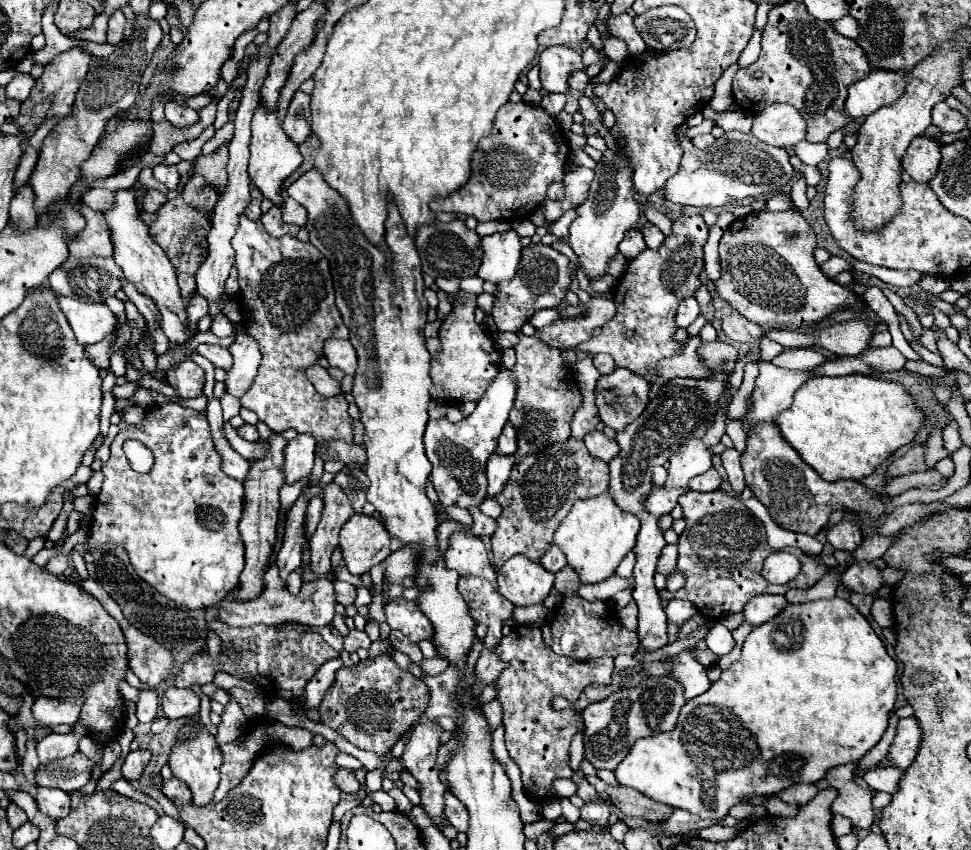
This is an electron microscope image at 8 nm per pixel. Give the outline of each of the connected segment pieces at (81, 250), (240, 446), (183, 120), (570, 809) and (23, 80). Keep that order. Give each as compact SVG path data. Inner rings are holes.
M80 204L80 214L86 218L86 226L80 234L68 240L68 250L76 258L90 256L112 256L112 242L108 236L106 220L100 212L90 210L86 204Z
M224 424L224 432L226 432L226 438L228 438L228 442L232 444L232 448L240 454L240 456L244 456L246 460L258 460L258 458L262 458L262 456L266 456L266 444L262 442L262 440L258 440L258 442L246 442L244 438L240 438L238 434L236 434L236 430L230 426L230 424Z
M173 100L165 101L165 117L172 124L180 124L180 126L190 126L194 122L198 122L198 114L196 110L184 106L184 104L176 104Z
M560 798L562 808L562 816L571 823L575 823L580 819L580 809L577 809L570 801L569 798Z
M16 72L16 76L14 76L14 78L8 82L8 86L6 86L6 96L24 102L24 100L28 98L32 86L34 86L34 80L32 80L30 74Z

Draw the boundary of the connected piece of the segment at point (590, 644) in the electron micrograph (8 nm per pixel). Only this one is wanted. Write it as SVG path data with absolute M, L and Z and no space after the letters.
M566 566L560 572L556 572L554 588L558 592L562 592L562 604L550 622L552 636L554 636L552 650L560 656L567 656L574 660L592 660L592 658L600 658L600 656L616 658L620 654L634 656L636 648L638 648L638 634L626 630L618 622L618 618L608 602L602 602L602 600L588 602L588 600L580 598L576 594L576 590L580 586L582 586L582 582L576 576L574 568Z

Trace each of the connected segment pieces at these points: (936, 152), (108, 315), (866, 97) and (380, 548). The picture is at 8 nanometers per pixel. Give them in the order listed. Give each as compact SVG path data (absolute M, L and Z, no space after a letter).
M916 136L902 158L902 168L916 182L930 182L936 176L942 160L940 148L942 146L934 138Z
M58 296L58 304L72 326L78 344L100 342L116 324L116 316L106 304L88 304L66 296Z
M872 70L868 78L850 84L844 114L848 118L866 118L882 106L894 104L904 92L904 80L900 80L902 74L904 70Z
M354 514L340 530L340 548L350 574L362 576L388 558L390 534L372 516Z

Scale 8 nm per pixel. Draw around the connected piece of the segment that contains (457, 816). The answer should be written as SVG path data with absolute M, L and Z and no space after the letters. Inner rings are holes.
M446 792L446 806L444 806L444 814L450 820L450 824L458 830L458 832L468 832L468 810L464 808L464 804L450 792Z

